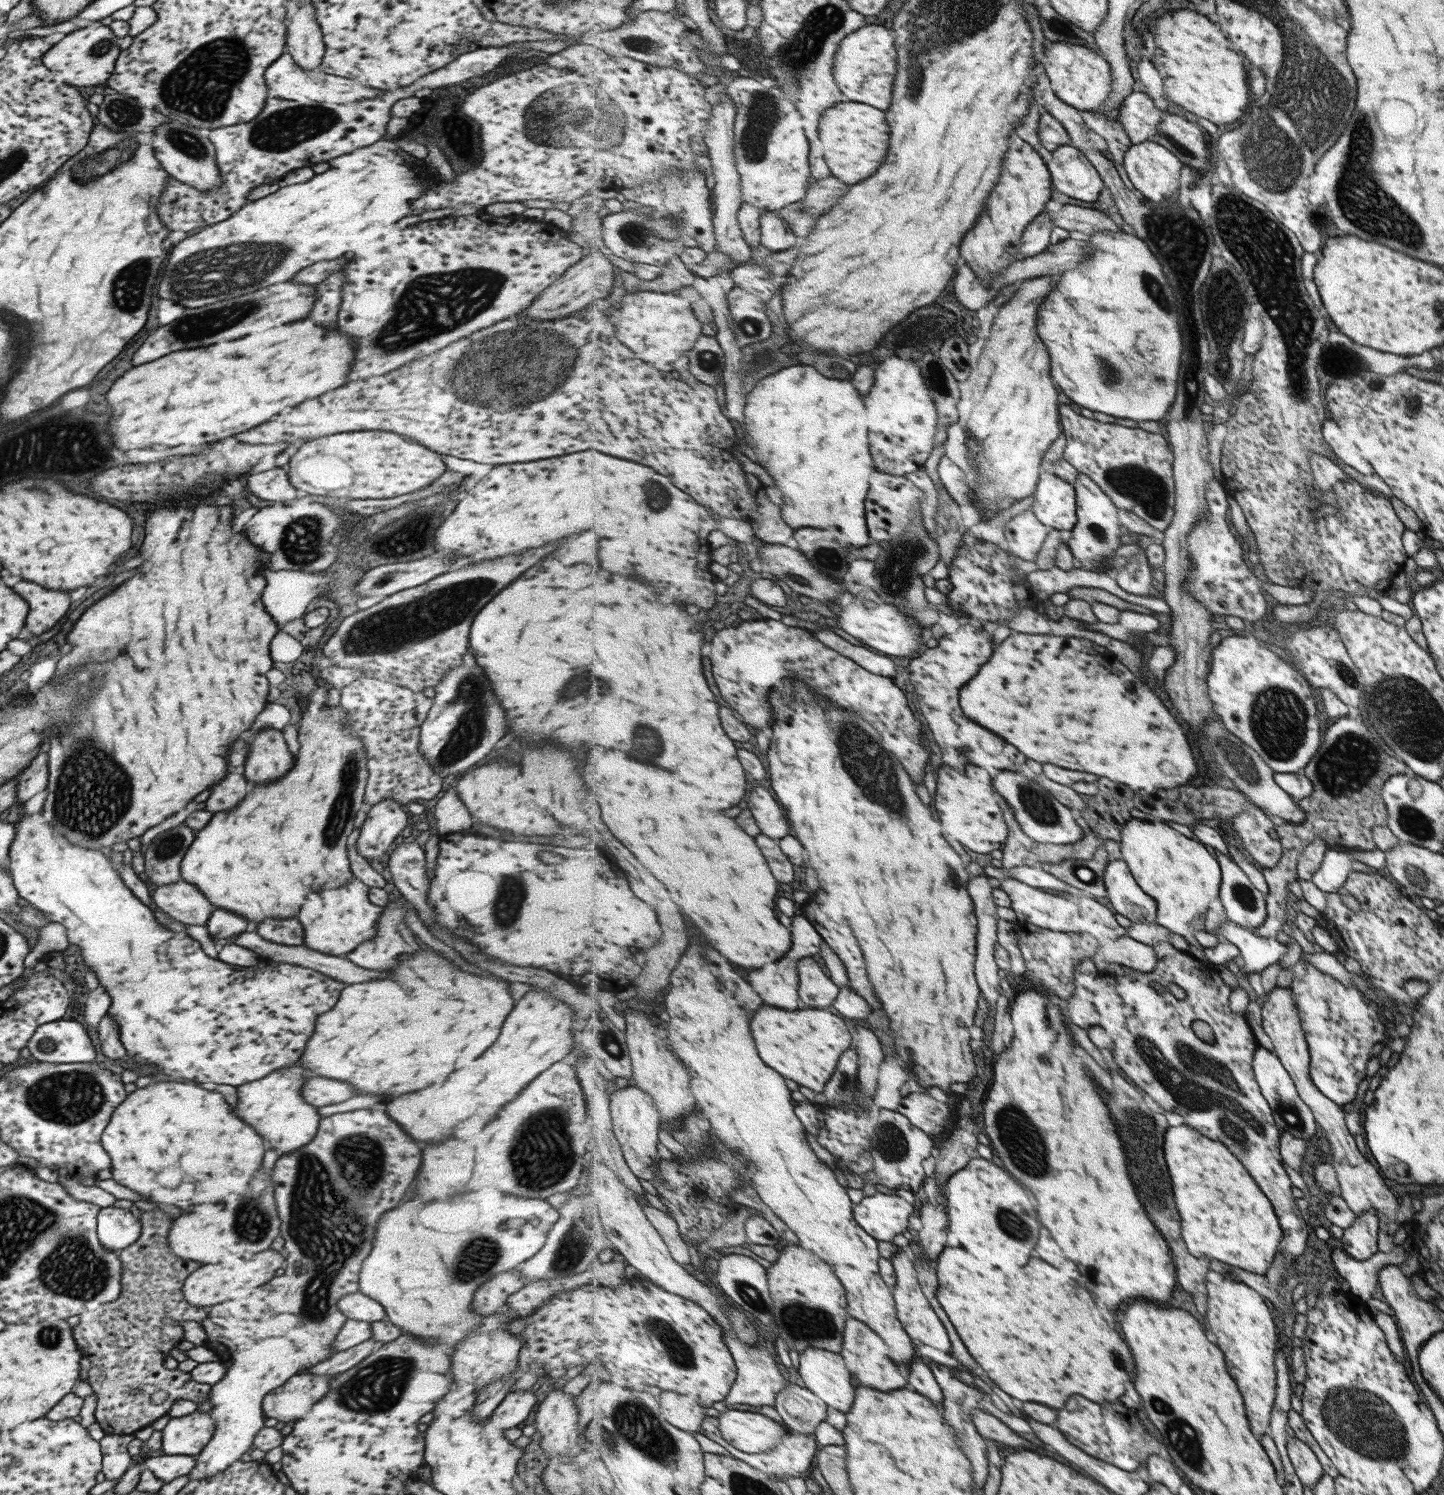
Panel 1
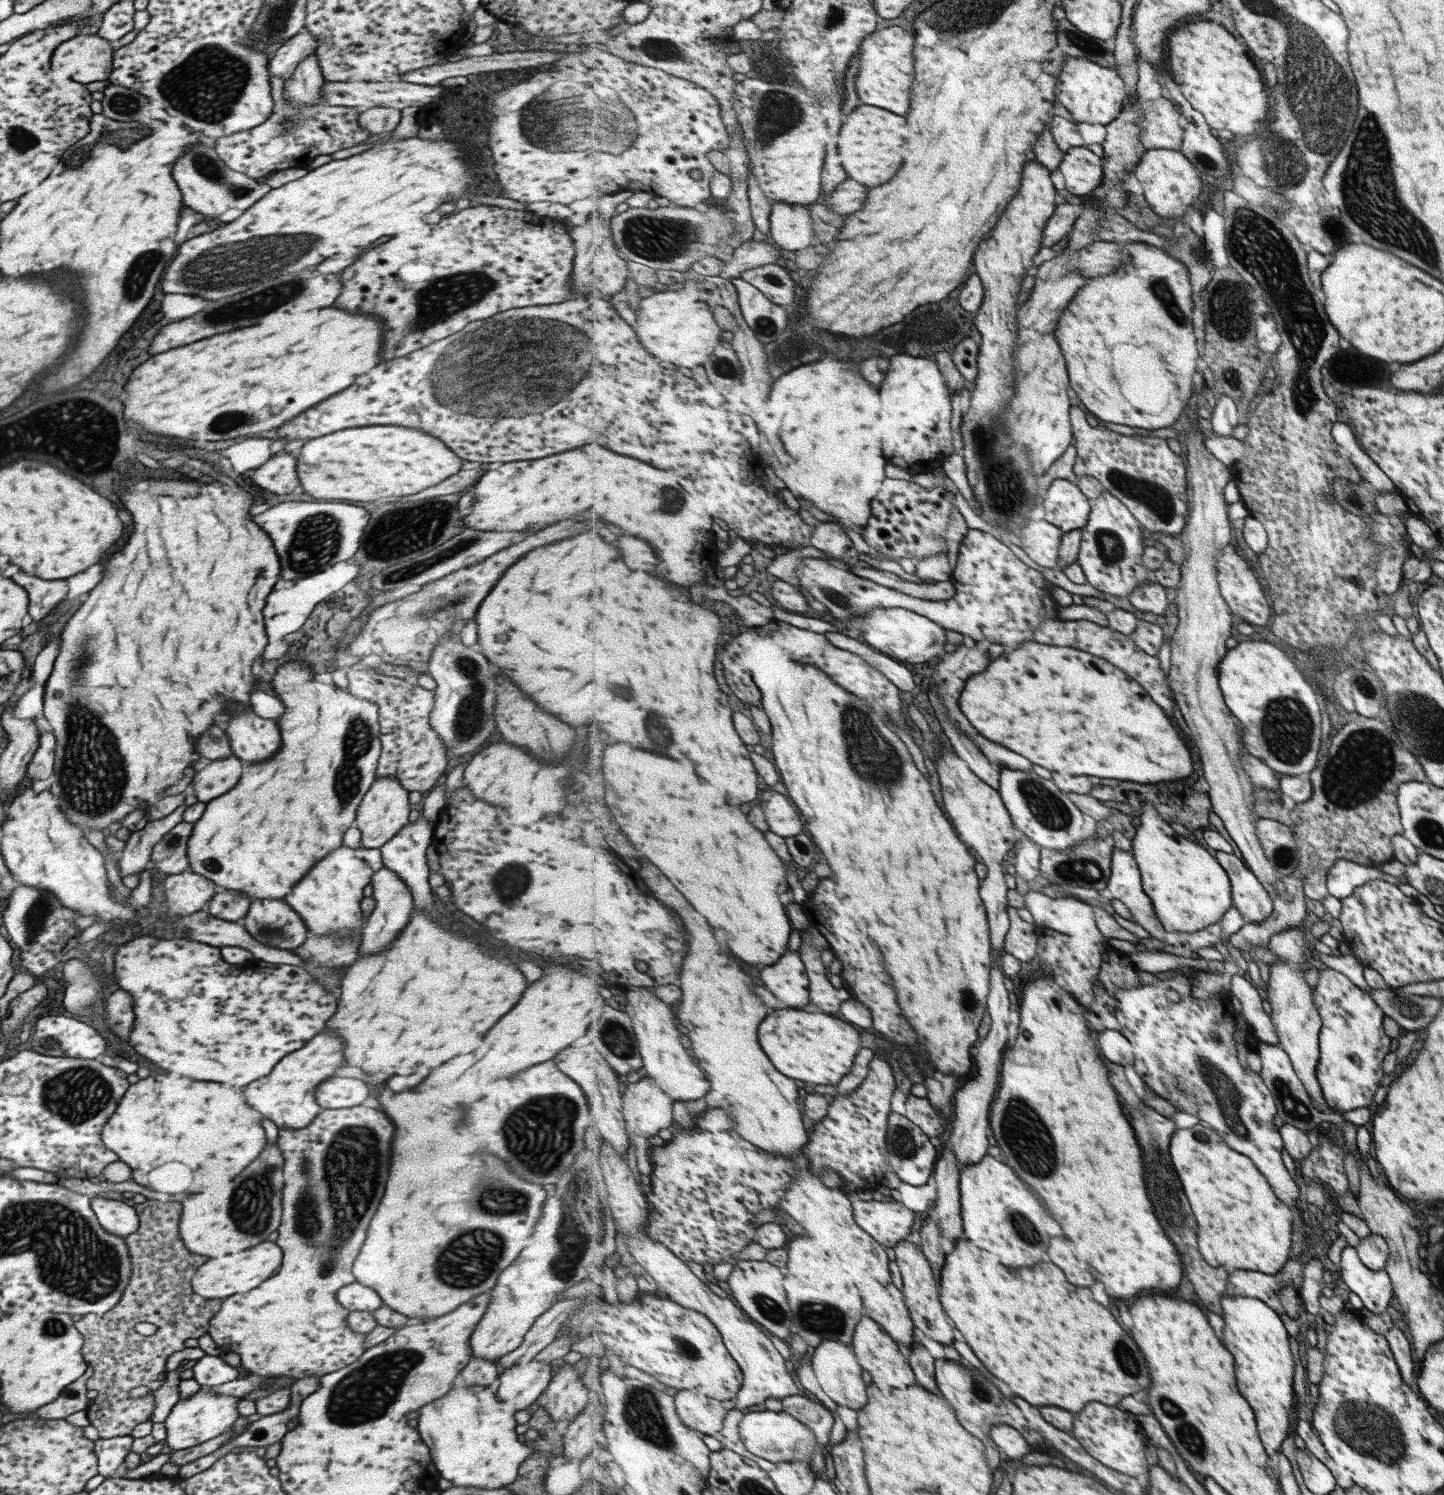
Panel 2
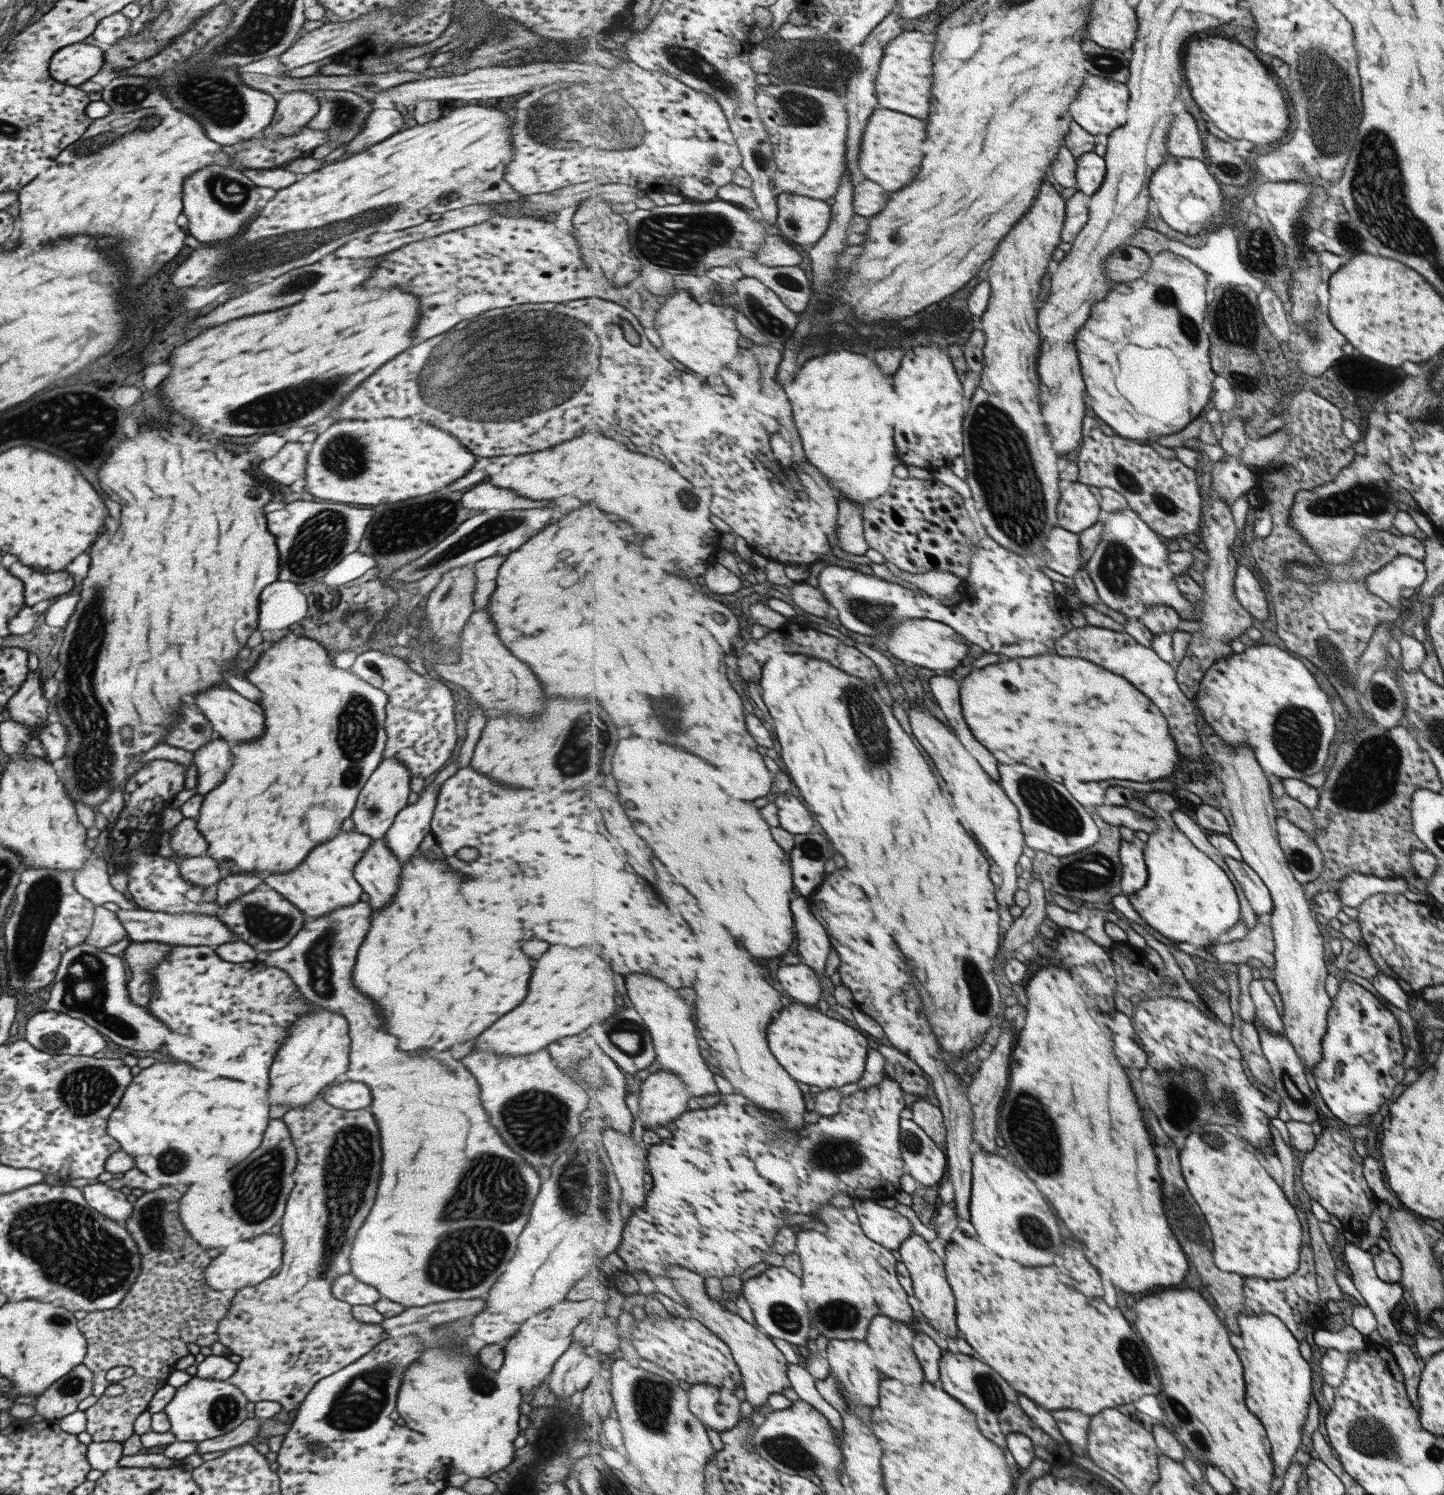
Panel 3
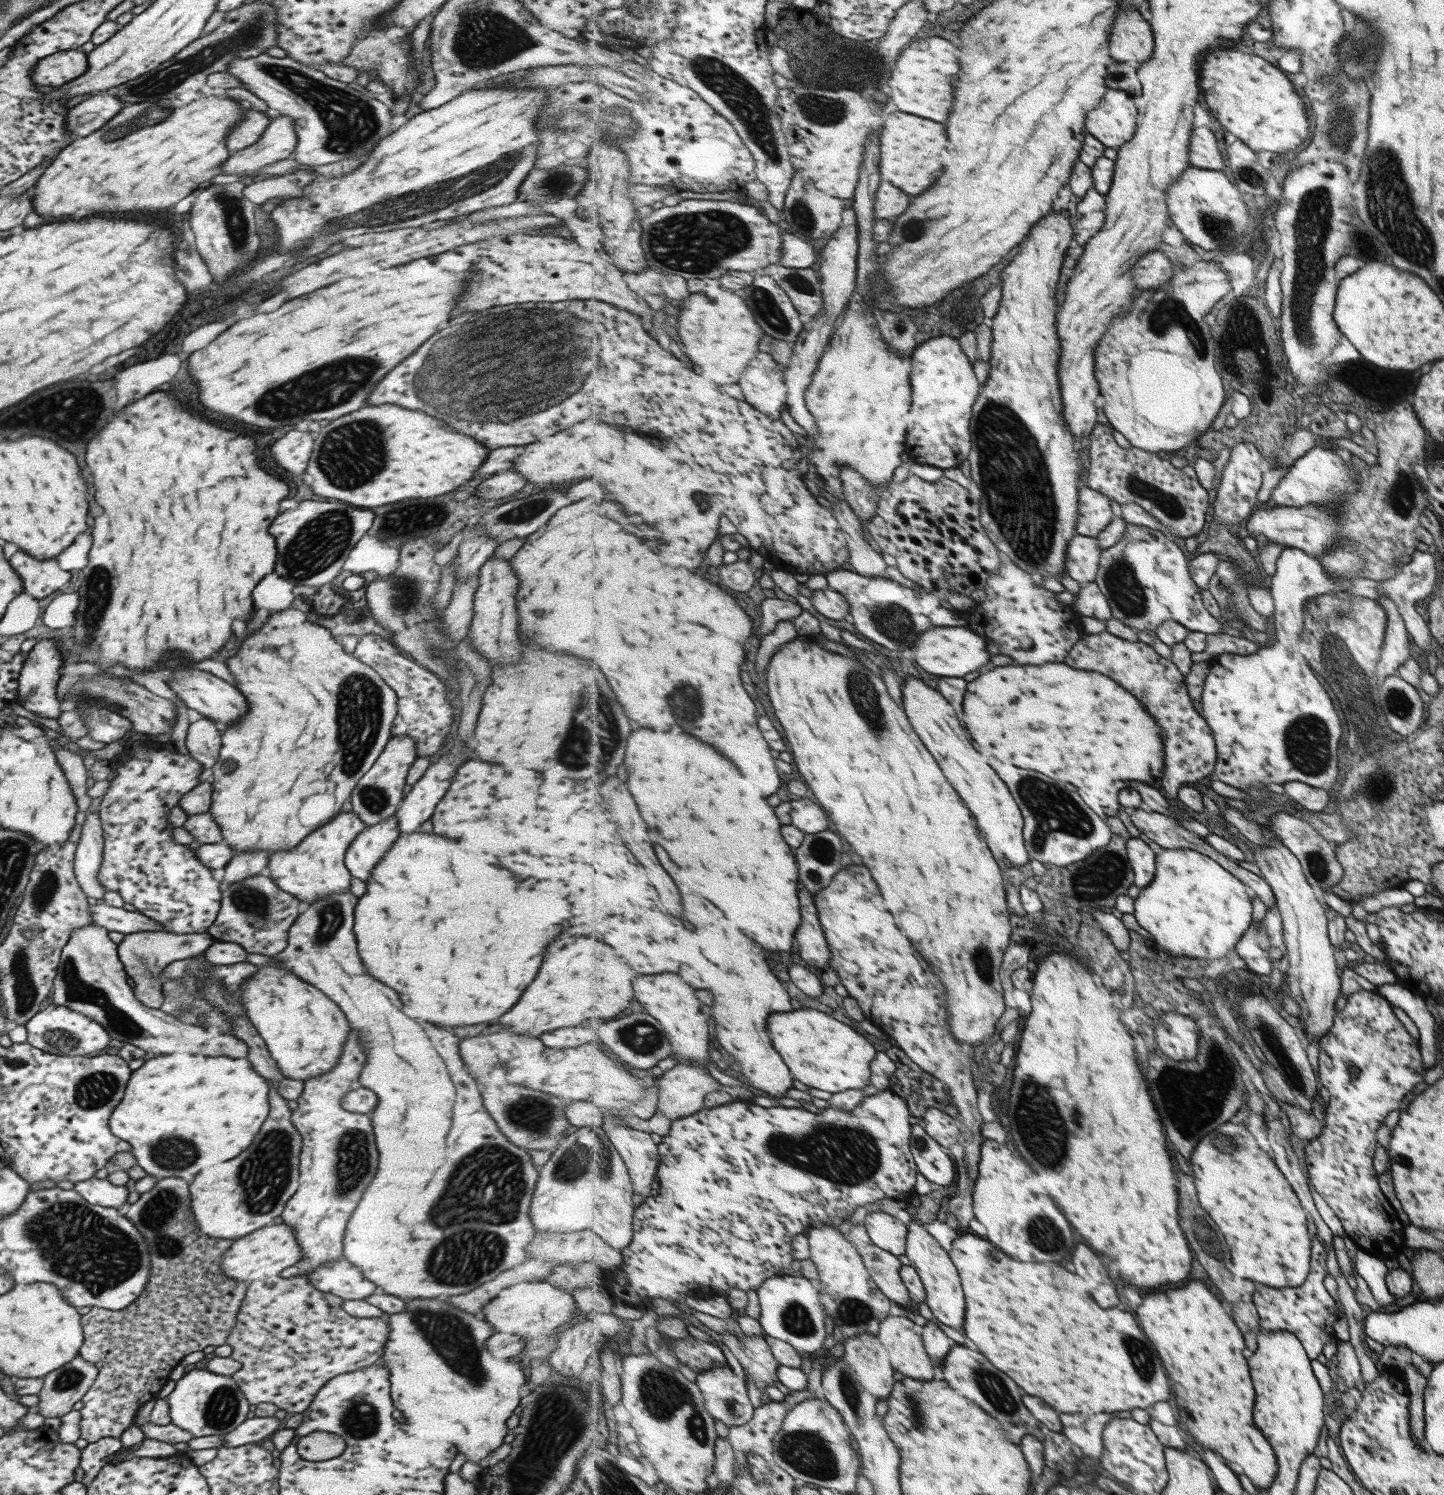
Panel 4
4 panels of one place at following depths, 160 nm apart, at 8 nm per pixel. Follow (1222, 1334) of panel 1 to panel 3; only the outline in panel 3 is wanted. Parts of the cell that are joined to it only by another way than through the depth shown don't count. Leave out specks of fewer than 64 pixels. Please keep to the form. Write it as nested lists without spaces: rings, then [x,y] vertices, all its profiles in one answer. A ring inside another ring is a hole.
[[[1242,1312],[1238,1319],[1243,1328],[1245,1348],[1237,1352],[1245,1362],[1245,1380],[1249,1382],[1249,1410],[1253,1410],[1253,1414],[1265,1422],[1264,1431],[1269,1434],[1269,1442],[1273,1442],[1273,1458],[1278,1464],[1275,1467],[1276,1475],[1281,1479],[1301,1442],[1301,1428],[1309,1406],[1307,1396],[1311,1396],[1311,1370],[1307,1361],[1299,1356],[1297,1340],[1291,1336],[1292,1331],[1283,1326],[1276,1315]]]

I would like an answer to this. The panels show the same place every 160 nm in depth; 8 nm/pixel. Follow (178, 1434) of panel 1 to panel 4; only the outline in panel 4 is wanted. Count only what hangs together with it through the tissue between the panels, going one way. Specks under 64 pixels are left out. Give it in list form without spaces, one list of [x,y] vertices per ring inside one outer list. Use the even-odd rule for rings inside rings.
[[[192,1368],[175,1381],[173,1390],[165,1397],[170,1423],[190,1432],[194,1437],[225,1435],[241,1424],[249,1410],[248,1400],[237,1383],[227,1375],[207,1369]]]

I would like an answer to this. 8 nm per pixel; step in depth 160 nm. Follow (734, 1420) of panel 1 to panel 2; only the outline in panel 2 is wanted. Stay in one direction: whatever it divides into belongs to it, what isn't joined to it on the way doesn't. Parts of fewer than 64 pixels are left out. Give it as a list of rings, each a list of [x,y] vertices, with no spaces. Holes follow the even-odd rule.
[[[765,1409],[747,1413],[740,1422],[740,1437],[753,1454],[771,1462],[795,1462],[796,1460],[811,1462],[813,1454],[818,1448],[823,1447],[818,1443],[812,1428],[784,1410],[775,1412]]]

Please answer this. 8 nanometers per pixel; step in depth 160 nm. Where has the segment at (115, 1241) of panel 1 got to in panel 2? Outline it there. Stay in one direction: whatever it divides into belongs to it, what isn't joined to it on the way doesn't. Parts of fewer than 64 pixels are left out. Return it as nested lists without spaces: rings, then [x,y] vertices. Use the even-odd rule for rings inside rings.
[[[92,1197],[90,1198],[90,1208],[99,1226],[113,1236],[125,1239],[139,1226],[134,1208],[121,1201]]]

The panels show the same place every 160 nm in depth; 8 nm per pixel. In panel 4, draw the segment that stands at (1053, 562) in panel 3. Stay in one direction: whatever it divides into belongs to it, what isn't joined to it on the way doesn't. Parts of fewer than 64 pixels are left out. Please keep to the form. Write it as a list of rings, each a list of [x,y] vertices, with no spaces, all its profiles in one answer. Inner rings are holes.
[[[1077,535],[1068,548],[1067,574],[1080,584],[1096,582],[1102,554],[1104,548],[1098,538]]]

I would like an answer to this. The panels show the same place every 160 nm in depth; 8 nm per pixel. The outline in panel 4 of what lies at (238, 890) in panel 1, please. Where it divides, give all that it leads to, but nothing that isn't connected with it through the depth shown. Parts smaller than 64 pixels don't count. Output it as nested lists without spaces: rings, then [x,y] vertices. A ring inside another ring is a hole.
[[[298,610],[288,614],[288,624],[297,626],[253,630],[241,642],[237,654],[227,658],[227,670],[233,672],[235,686],[245,696],[249,710],[237,722],[219,729],[221,748],[211,768],[208,813],[221,831],[221,842],[227,843],[234,854],[249,851],[269,854],[297,846],[302,838],[338,813],[359,778],[369,770],[391,738],[389,730],[396,715],[394,690],[370,666],[345,653],[327,628],[303,622],[305,616],[302,614],[300,619]]]

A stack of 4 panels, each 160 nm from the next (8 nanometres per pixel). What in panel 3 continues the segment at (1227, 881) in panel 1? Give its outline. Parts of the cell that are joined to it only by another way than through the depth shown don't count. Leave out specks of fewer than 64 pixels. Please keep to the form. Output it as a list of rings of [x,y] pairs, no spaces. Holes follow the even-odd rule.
[[[1230,857],[1226,859],[1226,862],[1229,871],[1232,872],[1247,900],[1249,900],[1249,904],[1253,907],[1254,914],[1266,919],[1273,908],[1267,887],[1253,872],[1253,868],[1249,864]]]

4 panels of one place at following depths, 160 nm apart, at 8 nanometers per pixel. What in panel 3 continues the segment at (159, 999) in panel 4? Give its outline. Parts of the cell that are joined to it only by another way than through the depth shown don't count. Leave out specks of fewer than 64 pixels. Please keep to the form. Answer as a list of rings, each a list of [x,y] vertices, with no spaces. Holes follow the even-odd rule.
[[[131,941],[125,947],[123,958],[131,970],[131,979],[126,983],[131,1004],[145,1007],[149,1003],[154,985],[150,972],[173,947],[173,945],[149,941]]]

